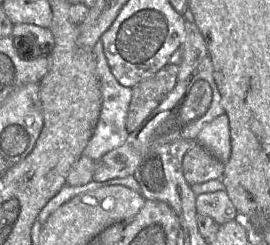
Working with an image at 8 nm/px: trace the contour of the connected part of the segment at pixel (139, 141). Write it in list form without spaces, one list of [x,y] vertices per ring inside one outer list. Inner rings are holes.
[[[207,55],[186,80],[177,82],[174,89],[165,97],[158,107],[147,116],[138,129],[129,133],[128,138],[123,145],[106,153],[98,161],[93,174],[93,180],[104,182],[113,178],[126,178],[132,176],[144,155],[151,147],[183,139],[196,140],[198,133],[206,124],[223,114],[225,114],[225,112],[221,105],[221,96],[213,77],[212,60],[210,56]]]

